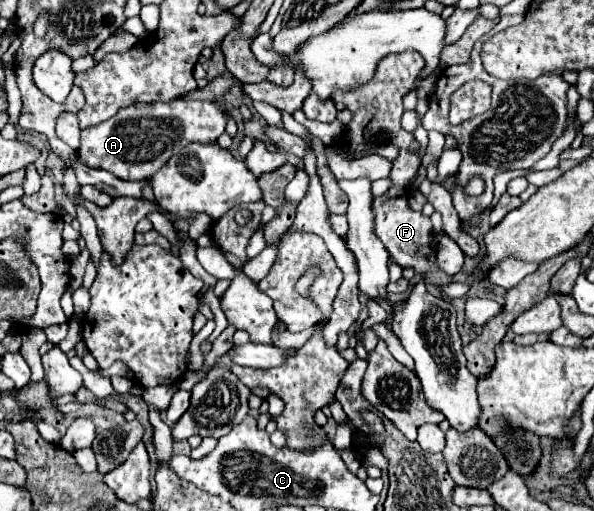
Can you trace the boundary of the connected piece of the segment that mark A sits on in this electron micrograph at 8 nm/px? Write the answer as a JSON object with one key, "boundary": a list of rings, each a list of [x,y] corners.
{"boundary":[[[153,102],[121,108],[113,118],[81,130],[79,156],[93,168],[113,172],[125,180],[151,178],[173,154],[189,142],[215,142],[225,132],[225,116],[213,102]]]}

